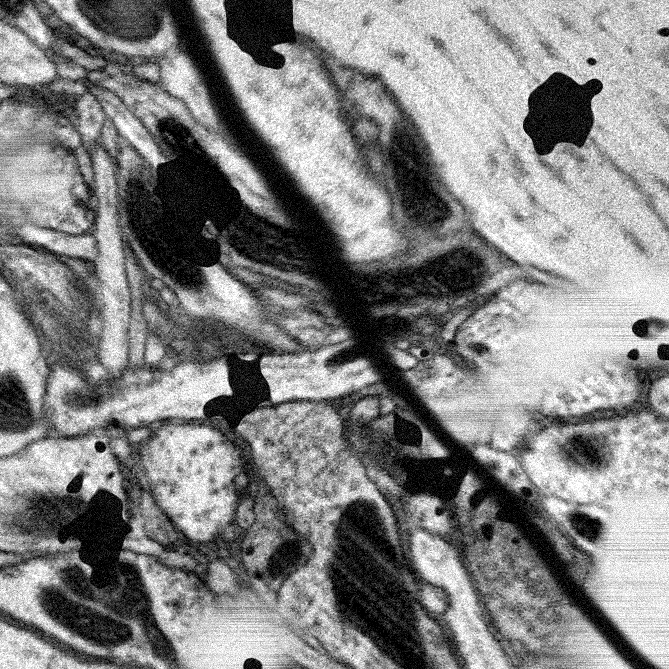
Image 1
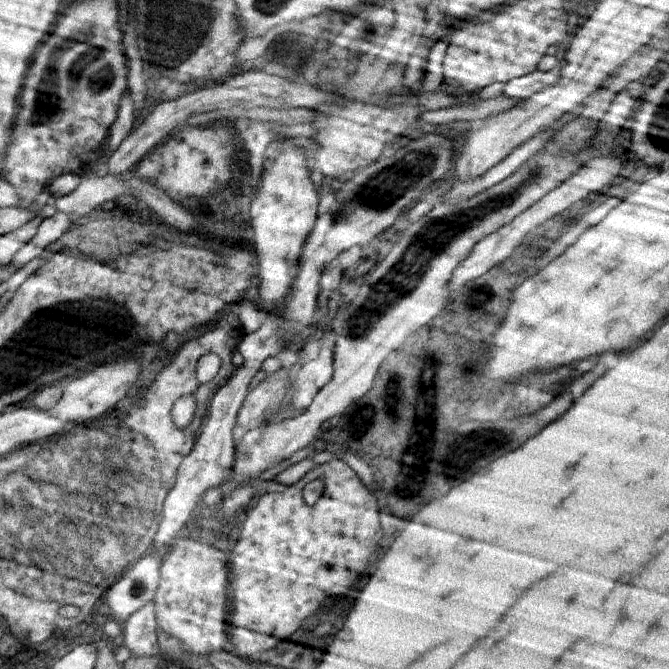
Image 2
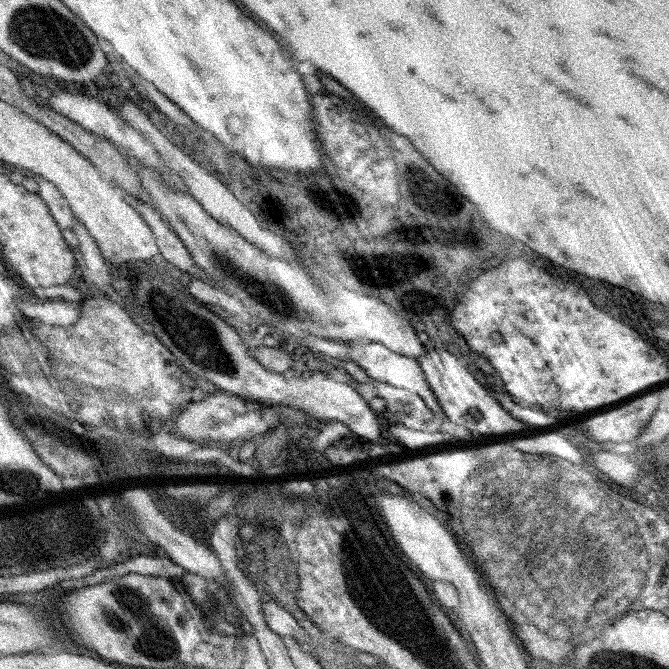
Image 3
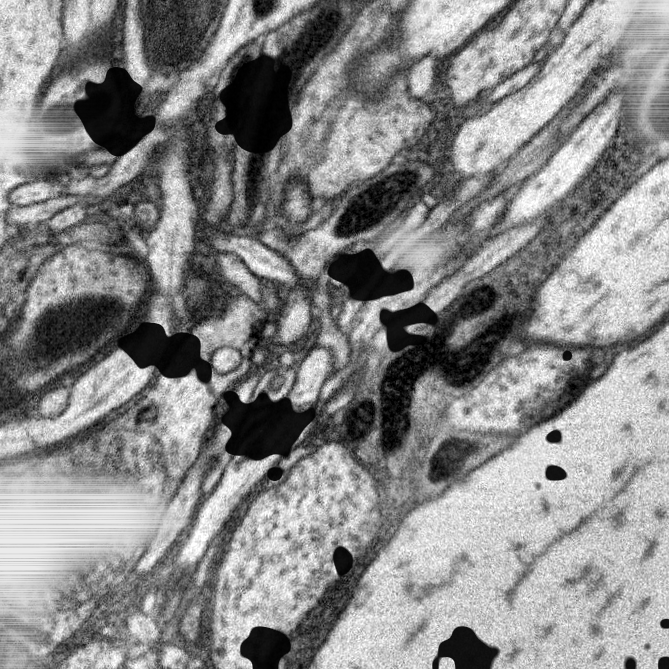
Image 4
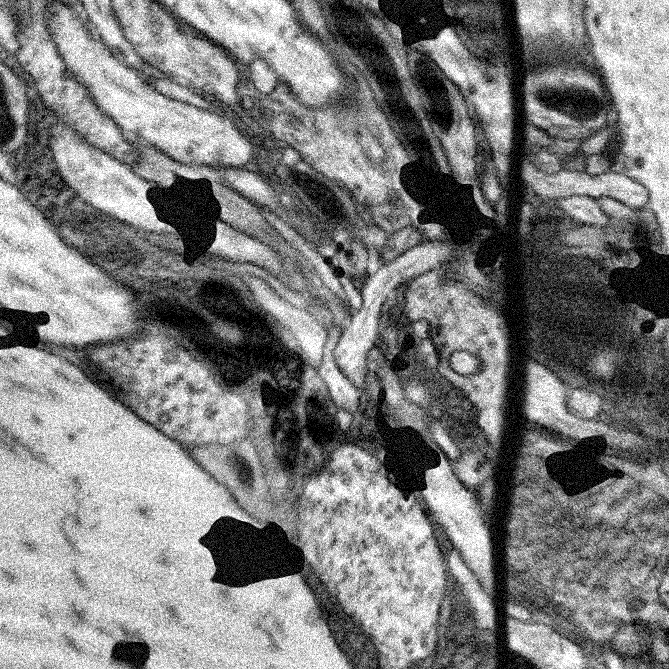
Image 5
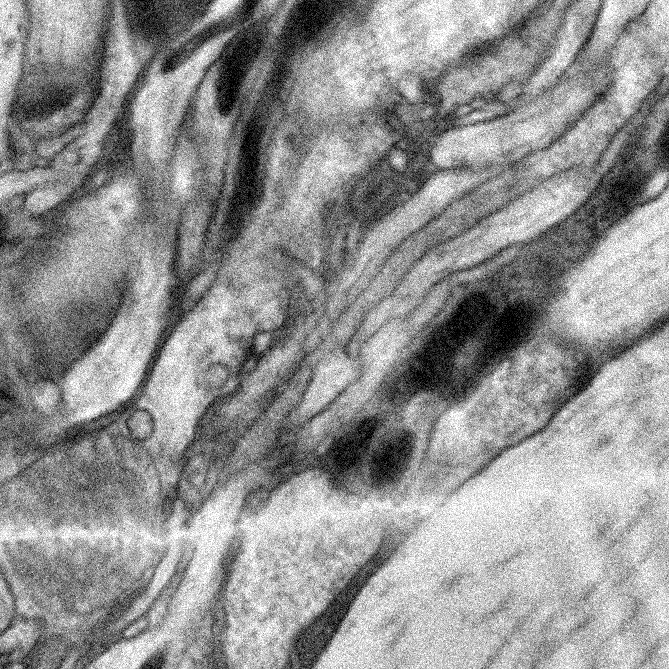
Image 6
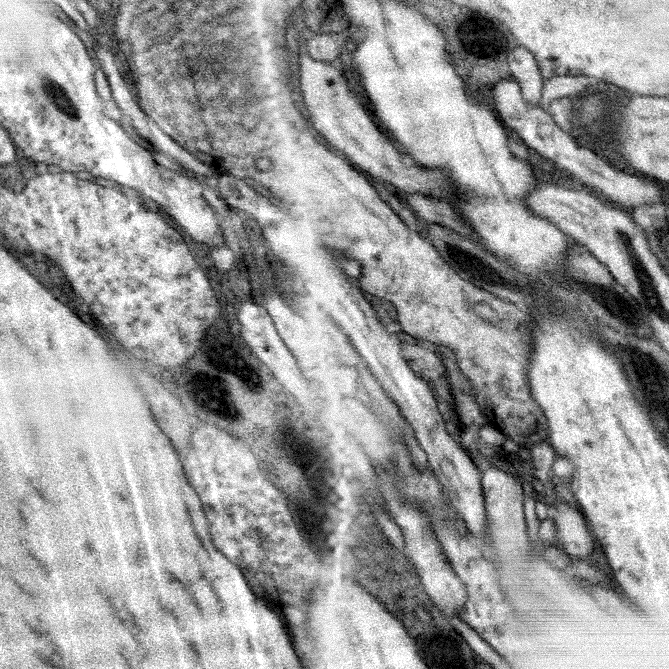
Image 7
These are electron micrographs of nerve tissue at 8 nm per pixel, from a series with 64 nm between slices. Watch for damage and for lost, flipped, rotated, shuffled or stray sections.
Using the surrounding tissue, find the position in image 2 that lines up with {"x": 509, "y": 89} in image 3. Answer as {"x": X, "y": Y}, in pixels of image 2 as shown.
{"x": 549, "y": 552}

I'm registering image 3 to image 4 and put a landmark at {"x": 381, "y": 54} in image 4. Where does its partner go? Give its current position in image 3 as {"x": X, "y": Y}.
{"x": 41, "y": 357}

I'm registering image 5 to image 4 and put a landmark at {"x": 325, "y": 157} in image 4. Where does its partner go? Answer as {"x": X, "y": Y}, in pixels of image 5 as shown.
{"x": 365, "y": 158}

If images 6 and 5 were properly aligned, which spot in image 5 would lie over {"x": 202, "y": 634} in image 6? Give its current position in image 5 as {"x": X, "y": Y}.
{"x": 470, "y": 616}

